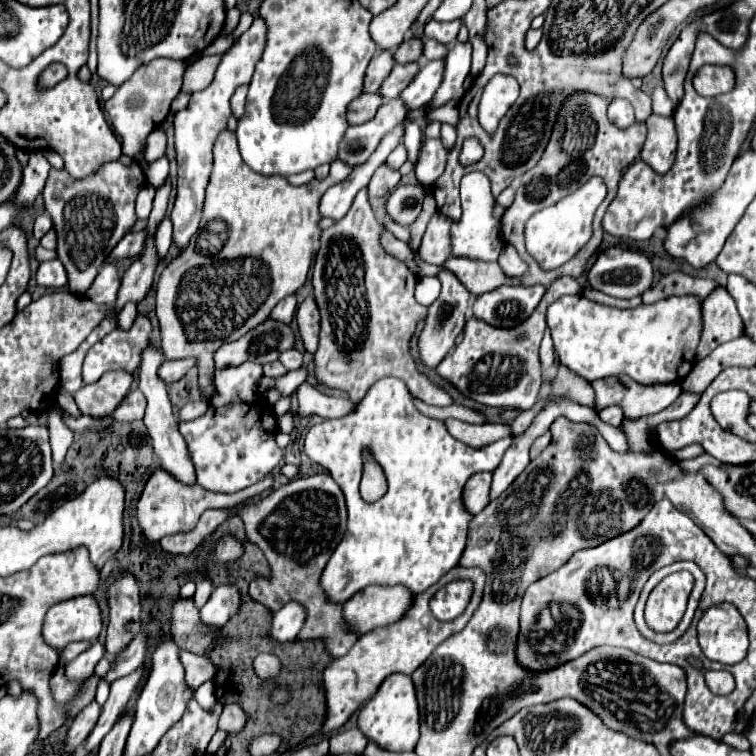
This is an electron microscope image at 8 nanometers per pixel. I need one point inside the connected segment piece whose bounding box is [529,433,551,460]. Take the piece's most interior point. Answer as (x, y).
(541, 442)

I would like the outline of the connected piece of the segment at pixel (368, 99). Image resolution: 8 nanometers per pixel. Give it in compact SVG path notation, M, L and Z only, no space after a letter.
M363 93L359 95L359 99L353 99L347 115L349 125L367 123L375 115L375 111L381 107L381 103L383 103L383 97L379 93Z

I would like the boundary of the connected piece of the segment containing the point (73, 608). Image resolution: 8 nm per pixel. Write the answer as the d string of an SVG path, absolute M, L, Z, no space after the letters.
M93 595L73 597L53 605L43 623L43 635L47 643L63 649L71 641L93 641L103 629L103 617L99 603Z

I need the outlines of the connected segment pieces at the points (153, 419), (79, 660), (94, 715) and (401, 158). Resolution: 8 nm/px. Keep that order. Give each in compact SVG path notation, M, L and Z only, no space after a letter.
M151 343L143 349L141 353L141 365L137 369L139 373L139 389L145 393L147 397L147 411L145 411L145 427L153 439L153 447L155 447L155 455L159 457L161 461L161 467L173 475L179 483L183 485L195 485L195 467L193 467L193 461L191 461L191 455L189 455L189 449L187 449L187 443L183 439L183 435L179 433L177 429L177 419L173 417L171 413L171 403L169 403L169 397L167 397L167 385L163 383L163 379L157 375L159 371L159 365L163 363L163 355L161 355L161 349L159 345Z
M93 641L91 647L87 651L83 651L79 657L75 657L73 661L67 663L65 671L67 671L67 677L71 679L85 679L93 673L95 669L95 663L105 655L105 647L101 641Z
M91 701L75 719L73 719L73 725L67 733L67 739L65 739L65 751L73 751L83 739L89 737L89 733L93 731L95 723L99 721L99 715L101 715L101 707L97 701Z
M399 145L395 151L391 151L391 155L387 157L385 165L387 165L389 169L399 169L399 167L401 167L405 161L407 161L407 153L405 153L405 147L403 147L403 145Z

